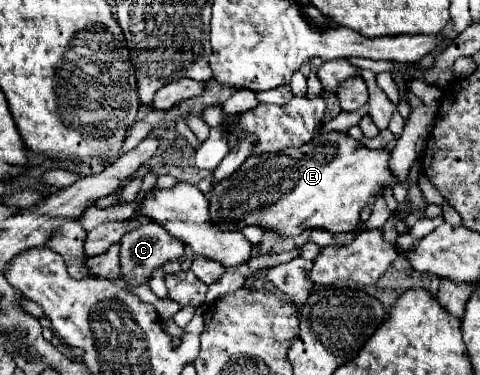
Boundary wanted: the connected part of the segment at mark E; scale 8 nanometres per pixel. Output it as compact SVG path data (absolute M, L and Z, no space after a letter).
M342 132L318 134L312 142L300 148L288 148L276 154L260 154L250 156L236 170L236 174L224 178L212 186L206 194L210 200L210 218L212 222L226 224L232 222L236 228L244 226L260 226L264 230L272 230L274 234L288 238L302 234L304 230L326 230L330 234L350 232L358 224L358 214L362 206L374 206L378 198L378 190L382 184L394 186L396 180L388 170L390 152L386 150L366 150L358 140Z

